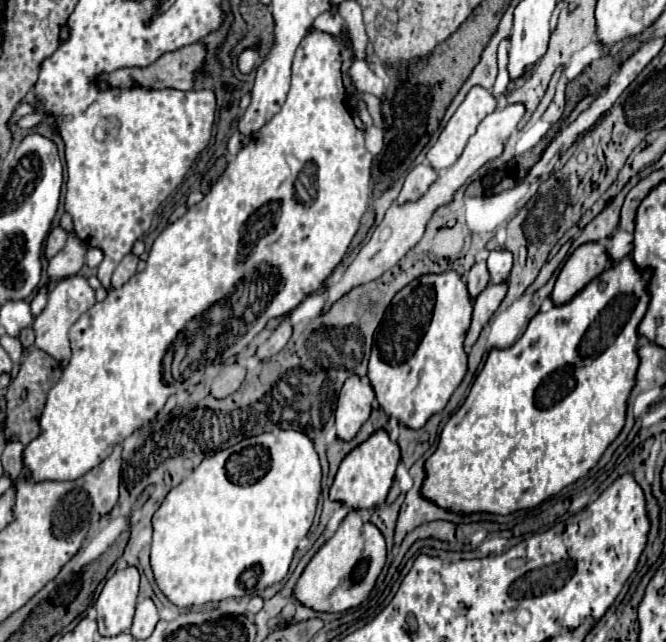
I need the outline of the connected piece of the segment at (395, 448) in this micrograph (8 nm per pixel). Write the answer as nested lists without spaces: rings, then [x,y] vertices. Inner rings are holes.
[[[383,429],[377,431],[365,443],[355,447],[339,465],[339,471],[329,491],[331,501],[339,501],[345,507],[357,509],[357,511],[363,511],[363,509],[369,511],[373,507],[383,505],[389,493],[389,487],[393,483],[397,463],[399,463],[399,445],[393,443]]]

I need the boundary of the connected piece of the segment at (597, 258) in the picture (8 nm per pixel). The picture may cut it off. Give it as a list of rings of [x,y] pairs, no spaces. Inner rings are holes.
[[[591,241],[577,247],[565,261],[557,277],[555,289],[551,293],[555,305],[563,305],[573,295],[577,295],[591,279],[595,279],[601,271],[605,271],[607,263],[609,263],[609,251],[603,243]]]

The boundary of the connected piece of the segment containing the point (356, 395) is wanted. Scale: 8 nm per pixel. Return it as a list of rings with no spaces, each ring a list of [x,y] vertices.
[[[357,375],[345,381],[335,411],[335,427],[341,441],[351,441],[357,435],[361,425],[371,415],[373,399],[375,393],[367,381],[361,381]]]

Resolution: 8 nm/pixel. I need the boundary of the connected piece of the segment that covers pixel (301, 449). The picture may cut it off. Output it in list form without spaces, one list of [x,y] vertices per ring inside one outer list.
[[[281,431],[277,435],[273,433],[263,433],[251,439],[245,439],[225,451],[215,453],[213,457],[207,457],[205,461],[201,461],[201,465],[185,479],[181,481],[177,487],[173,487],[169,491],[169,495],[165,497],[165,501],[161,503],[161,507],[155,511],[153,515],[153,545],[151,545],[151,569],[155,575],[155,581],[161,589],[161,593],[177,607],[193,607],[193,605],[205,605],[211,601],[221,601],[227,597],[245,597],[245,595],[253,595],[257,591],[263,591],[267,587],[271,587],[273,583],[279,583],[291,565],[293,553],[299,545],[299,541],[309,533],[309,527],[313,523],[315,517],[315,507],[317,507],[317,499],[321,493],[321,465],[319,465],[319,457],[313,449],[311,439],[305,433],[299,431]]]

